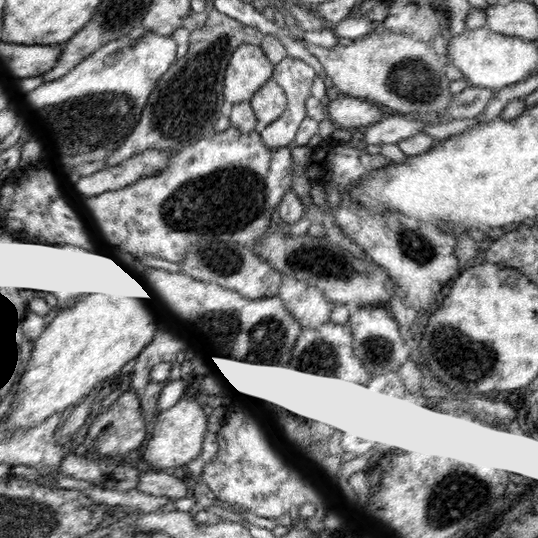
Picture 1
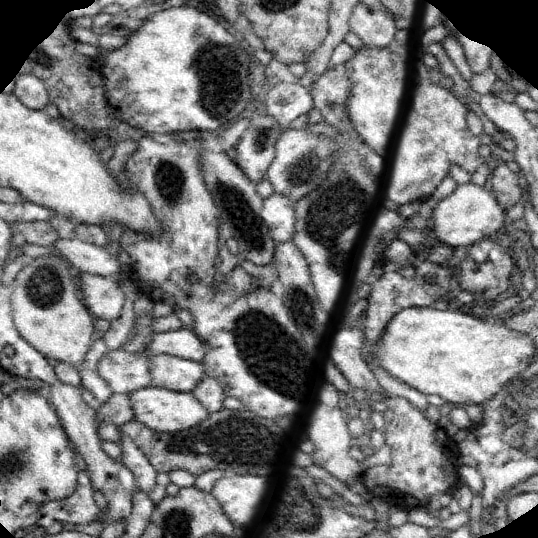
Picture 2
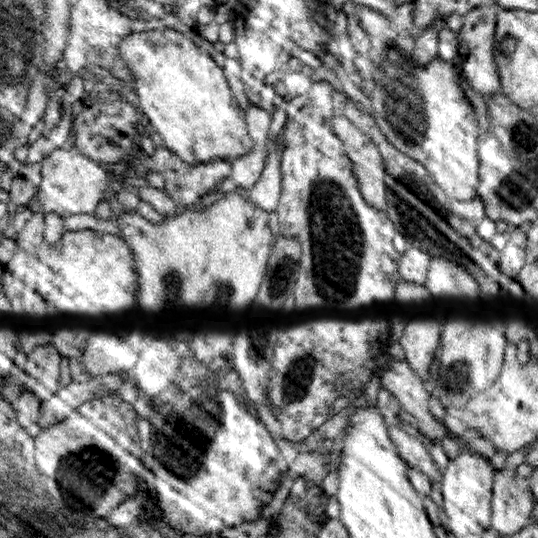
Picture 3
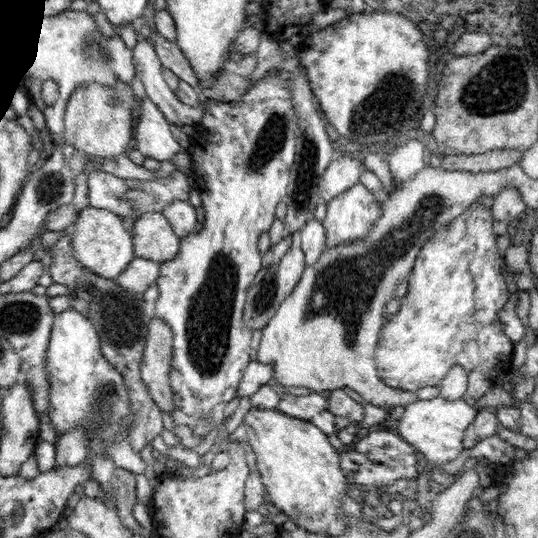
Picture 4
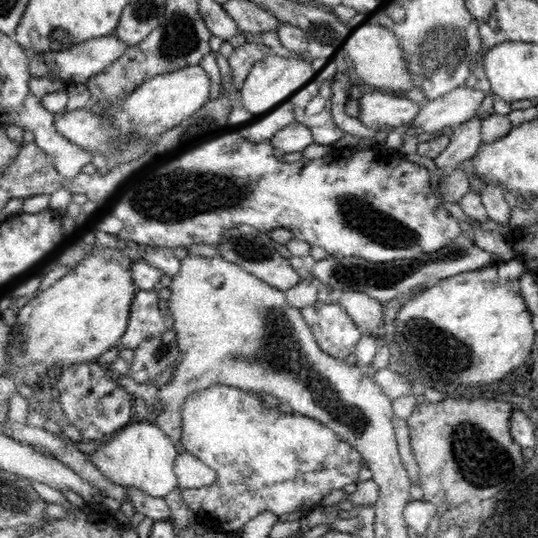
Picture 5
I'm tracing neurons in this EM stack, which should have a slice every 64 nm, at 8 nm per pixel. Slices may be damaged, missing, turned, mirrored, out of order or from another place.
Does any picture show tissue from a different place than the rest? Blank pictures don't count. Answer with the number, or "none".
none

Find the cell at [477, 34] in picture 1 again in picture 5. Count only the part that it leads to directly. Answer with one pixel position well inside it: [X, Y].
[515, 71]

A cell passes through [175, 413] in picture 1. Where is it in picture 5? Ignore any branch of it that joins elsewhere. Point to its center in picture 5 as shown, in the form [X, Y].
[141, 457]

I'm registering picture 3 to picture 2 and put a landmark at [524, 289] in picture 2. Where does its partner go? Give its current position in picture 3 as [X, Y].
[83, 91]

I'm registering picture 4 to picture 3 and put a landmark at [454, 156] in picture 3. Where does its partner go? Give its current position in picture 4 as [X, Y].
[67, 354]

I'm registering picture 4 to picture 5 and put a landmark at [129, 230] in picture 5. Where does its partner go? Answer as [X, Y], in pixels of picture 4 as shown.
[228, 392]

